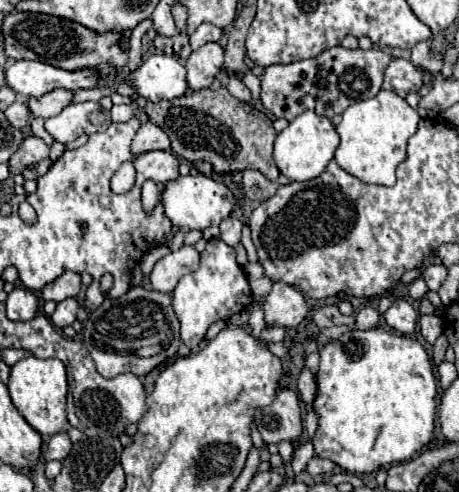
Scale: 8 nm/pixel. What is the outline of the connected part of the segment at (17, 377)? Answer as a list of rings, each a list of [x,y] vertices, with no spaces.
[[[24,356],[20,362],[12,366],[8,390],[18,412],[40,436],[54,436],[56,432],[62,432],[68,426],[66,418],[68,382],[66,382],[66,368],[60,360],[56,358],[40,360],[36,356]]]

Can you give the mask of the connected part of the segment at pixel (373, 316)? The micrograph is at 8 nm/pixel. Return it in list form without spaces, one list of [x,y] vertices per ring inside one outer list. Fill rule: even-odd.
[[[362,308],[362,310],[358,310],[358,314],[356,314],[356,328],[360,328],[360,330],[368,330],[368,328],[374,328],[376,326],[376,322],[378,322],[378,318],[380,318],[380,314],[378,314],[378,310],[374,310],[374,308]]]

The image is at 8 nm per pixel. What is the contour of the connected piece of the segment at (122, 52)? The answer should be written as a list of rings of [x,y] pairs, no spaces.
[[[10,12],[4,18],[2,34],[4,34],[6,56],[12,60],[22,60],[22,58],[38,60],[56,68],[64,68],[68,72],[74,72],[76,68],[98,68],[100,64],[112,64],[116,72],[120,72],[120,68],[124,68],[128,62],[126,48],[120,46],[120,42],[128,38],[126,32],[102,32],[100,34],[72,20],[64,20],[58,16],[50,16],[50,14]]]

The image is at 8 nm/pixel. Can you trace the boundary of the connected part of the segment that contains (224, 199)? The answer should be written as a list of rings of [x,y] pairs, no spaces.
[[[202,174],[196,176],[178,176],[176,180],[170,180],[164,184],[160,192],[162,204],[164,204],[164,214],[174,226],[188,226],[196,230],[204,230],[210,224],[220,224],[232,208],[234,208],[234,194],[226,188],[222,180],[214,180]]]

